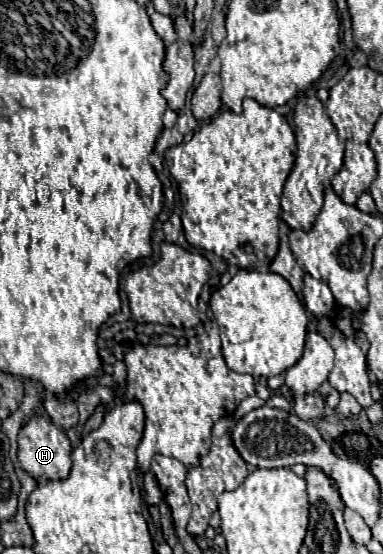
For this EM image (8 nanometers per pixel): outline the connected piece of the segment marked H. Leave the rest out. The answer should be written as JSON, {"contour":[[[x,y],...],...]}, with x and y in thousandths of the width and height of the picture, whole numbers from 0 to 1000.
{"contour":[[[110,751],[78,755],[47,783],[47,834],[52,834],[57,848],[73,852],[94,866],[99,863],[167,866],[188,845],[183,819],[188,819],[188,805],[183,805],[183,794],[172,791],[167,776],[157,776],[151,769],[141,769],[131,758],[110,755]]]}

